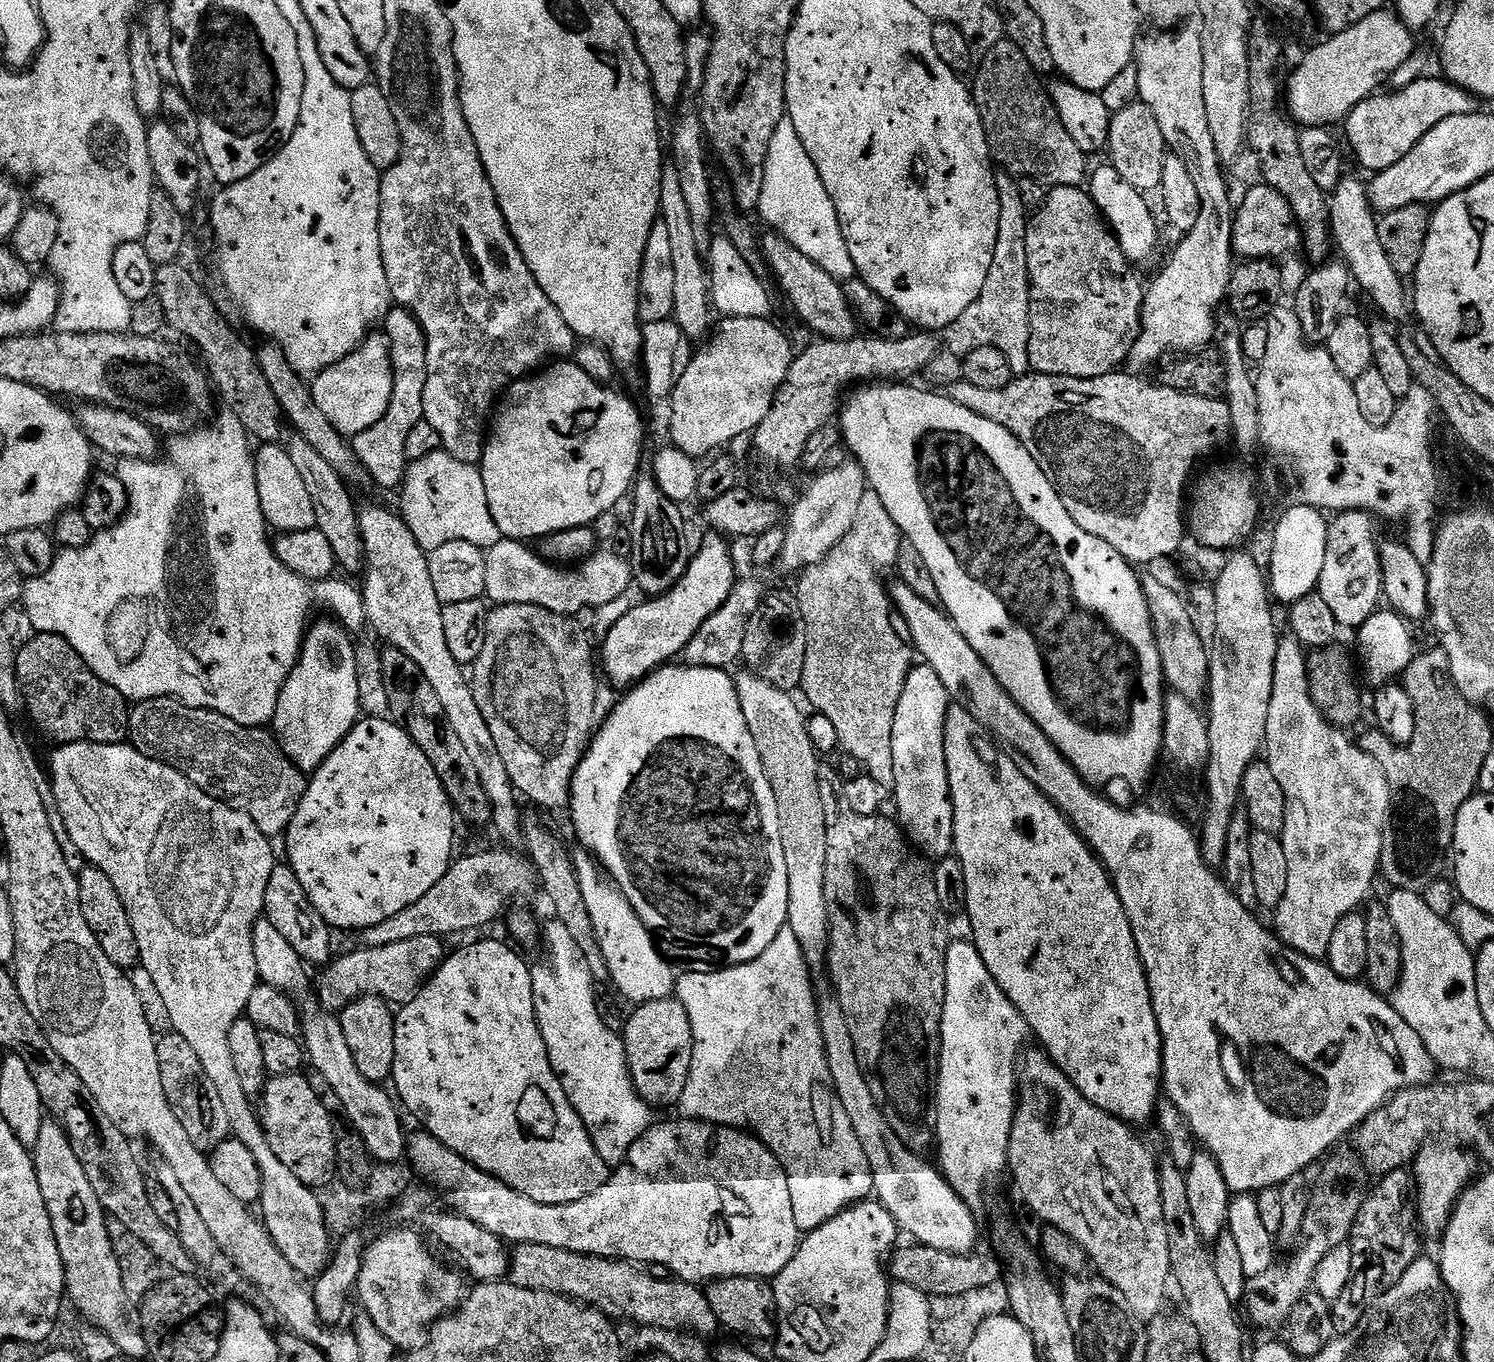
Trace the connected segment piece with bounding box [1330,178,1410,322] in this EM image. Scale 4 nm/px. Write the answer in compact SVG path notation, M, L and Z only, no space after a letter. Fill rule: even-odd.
M1341 180L1336 191L1330 196L1332 213L1332 236L1339 255L1346 261L1355 287L1368 292L1370 299L1376 303L1384 318L1389 321L1404 320L1410 316L1410 292L1404 289L1405 277L1394 270L1390 258L1386 258L1386 250L1382 250L1382 242L1378 238L1378 219L1372 203L1368 200L1368 189L1365 181Z

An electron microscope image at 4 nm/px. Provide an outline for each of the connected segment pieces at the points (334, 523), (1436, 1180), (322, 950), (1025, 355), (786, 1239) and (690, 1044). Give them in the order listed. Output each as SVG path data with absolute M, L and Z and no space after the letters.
M292 434L287 437L286 451L290 462L294 462L298 474L302 478L302 483L310 494L310 502L314 506L314 518L316 527L322 530L322 534L330 542L334 550L334 558L341 569L348 572L359 573L364 563L364 543L360 537L360 518L358 506L352 502L352 491L349 485L324 461L318 450L306 442L306 438Z
M1436 1143L1421 1148L1420 1153L1417 1154L1414 1161L1414 1175L1421 1229L1427 1235L1429 1232L1430 1235L1440 1238L1448 1229L1448 1220L1451 1219L1452 1211L1459 1203L1460 1196L1477 1179L1478 1160L1471 1151L1463 1147L1447 1148L1444 1144L1434 1144Z
M277 863L274 874L270 874L270 882L266 885L264 916L270 922L270 926L274 926L282 934L282 938L286 938L286 942L290 942L290 946L294 946L294 950L298 950L298 954L304 959L305 965L320 964L319 966L324 966L333 959L333 929L329 928L328 923L322 918L322 914L318 914L318 910L314 910L306 890L302 890L302 882L298 882L298 874L294 874L294 870L288 867L287 863Z
M1008 173L996 175L999 218L997 245L982 294L940 334L943 349L963 359L971 349L978 346L994 346L1010 363L1012 374L1024 376L1029 373L1029 268L1026 266L1026 230L1029 215L1020 199L1017 179Z
M675 1119L668 1120L665 1124L653 1123L651 1128L644 1131L642 1138L638 1138L638 1142L634 1142L634 1146L630 1146L630 1154L625 1158L624 1163L609 1175L601 1188L596 1188L590 1194L586 1194L586 1198L578 1198L578 1202L566 1202L565 1204L534 1202L534 1198L526 1198L526 1194L518 1194L518 1190L506 1186L506 1182L494 1178L490 1174L478 1170L478 1166L469 1164L467 1160L454 1154L454 1150L442 1146L442 1142L438 1142L438 1138L434 1138L429 1132L423 1130L416 1130L416 1133L408 1136L406 1160L411 1171L417 1177L420 1175L425 1180L421 1180L425 1185L431 1186L433 1189L436 1187L448 1199L447 1207L451 1211L458 1216L470 1218L470 1222L478 1222L478 1226L482 1226L482 1230L490 1230L490 1234L494 1234L509 1246L518 1244L554 1246L554 1250L570 1250L574 1254L601 1256L607 1260L626 1260L637 1266L657 1264L658 1267L668 1271L665 1273L683 1280L686 1284L697 1286L707 1285L714 1280L738 1278L739 1276L775 1278L782 1270L786 1270L790 1258L794 1258L794 1254L800 1249L802 1239L798 1222L794 1222L794 1202L790 1202L790 1182L784 1173L784 1167L778 1162L776 1155L750 1132L739 1128L723 1128L720 1124L707 1124L705 1120Z
M675 998L637 1004L631 1011L622 1027L622 1035L634 1086L649 1108L675 1109L682 1098L682 1090L686 1090L686 1078L690 1078L690 1058L694 1054L694 1030L690 1030L690 1014L686 1014L686 1006Z

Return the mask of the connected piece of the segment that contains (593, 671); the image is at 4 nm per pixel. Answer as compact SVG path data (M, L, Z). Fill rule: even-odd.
M501 604L489 611L486 646L482 646L482 654L470 668L474 702L478 702L478 710L482 710L486 726L490 726L490 735L498 746L498 754L502 754L512 786L525 801L528 799L540 808L569 807L572 779L598 724L598 664L591 639L593 637L582 631L573 617L542 610L542 606Z

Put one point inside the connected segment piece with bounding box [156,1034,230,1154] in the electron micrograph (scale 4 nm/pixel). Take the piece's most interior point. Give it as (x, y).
(191, 1095)

